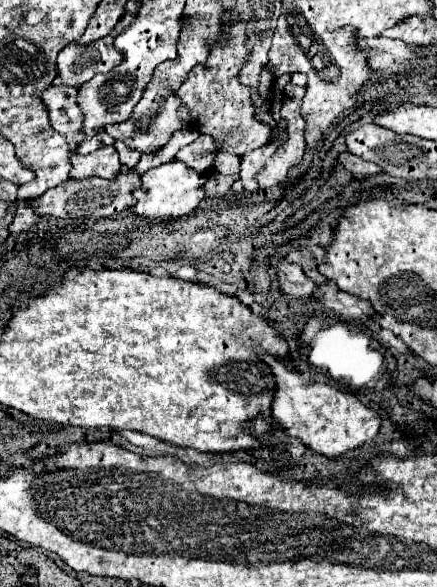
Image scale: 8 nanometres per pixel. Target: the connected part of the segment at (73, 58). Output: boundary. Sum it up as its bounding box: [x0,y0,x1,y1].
[57,16,133,88]

